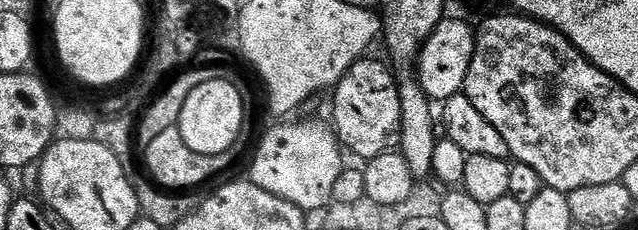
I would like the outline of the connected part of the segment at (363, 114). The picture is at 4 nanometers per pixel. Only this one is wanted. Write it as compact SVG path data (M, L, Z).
M361 58L341 78L334 89L331 127L340 144L367 162L378 158L383 152L395 149L400 138L400 119L404 111L400 101L397 77L388 73L384 64Z

